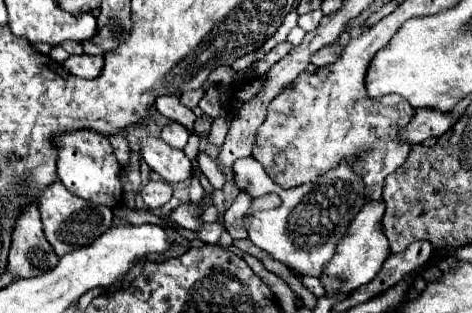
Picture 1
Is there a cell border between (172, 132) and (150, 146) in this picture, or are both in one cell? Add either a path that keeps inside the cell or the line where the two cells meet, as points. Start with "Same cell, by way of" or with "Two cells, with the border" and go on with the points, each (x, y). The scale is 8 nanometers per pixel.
Two cells, with the border (160, 137), (161, 139), (163, 139), (163, 141), (165, 141), (165, 143), (168, 143), (172, 148), (183, 150)

